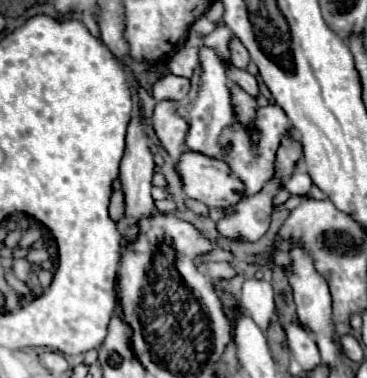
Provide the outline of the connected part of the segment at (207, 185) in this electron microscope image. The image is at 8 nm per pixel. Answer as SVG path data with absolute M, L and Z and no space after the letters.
M185 151L181 159L177 161L177 171L183 183L183 191L187 197L193 197L197 201L203 201L209 207L229 207L233 205L233 197L243 197L243 183L235 179L229 171L229 167L213 157L205 157L201 153Z

